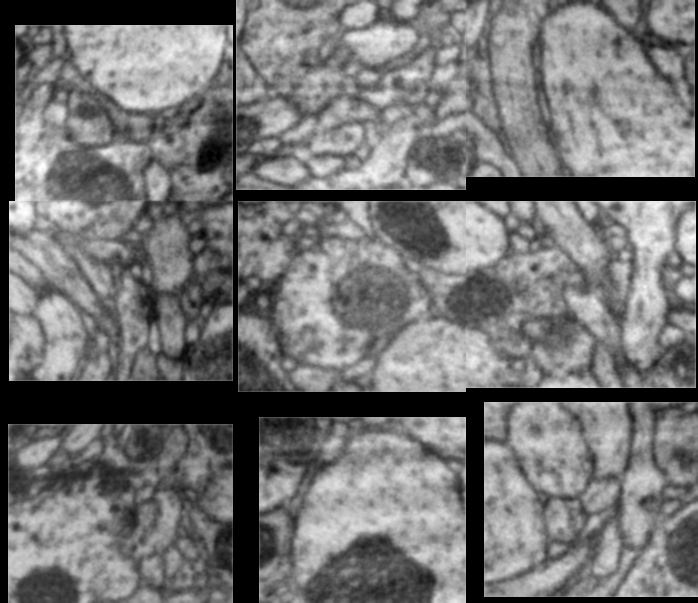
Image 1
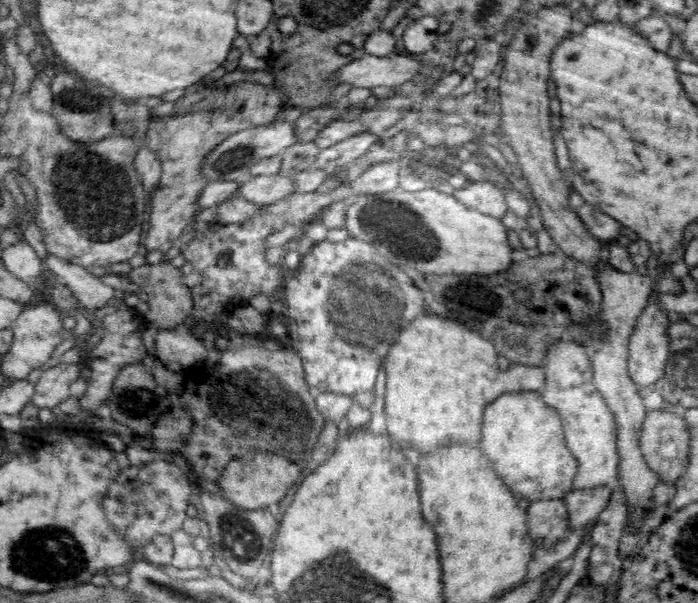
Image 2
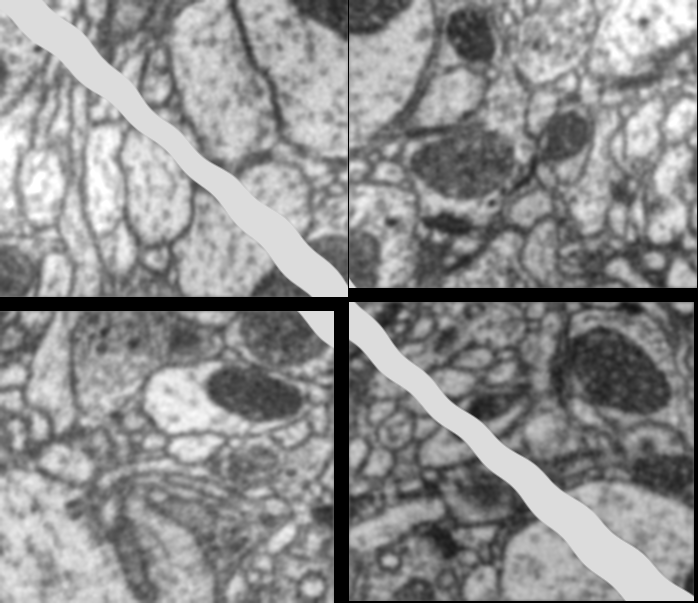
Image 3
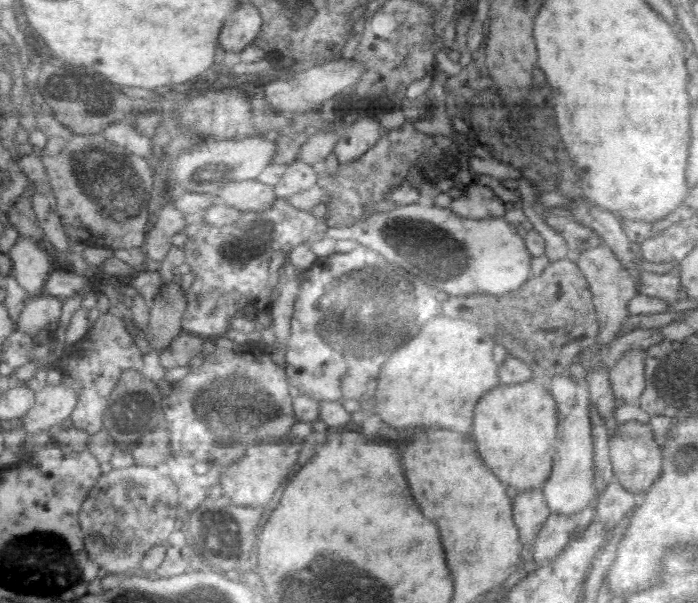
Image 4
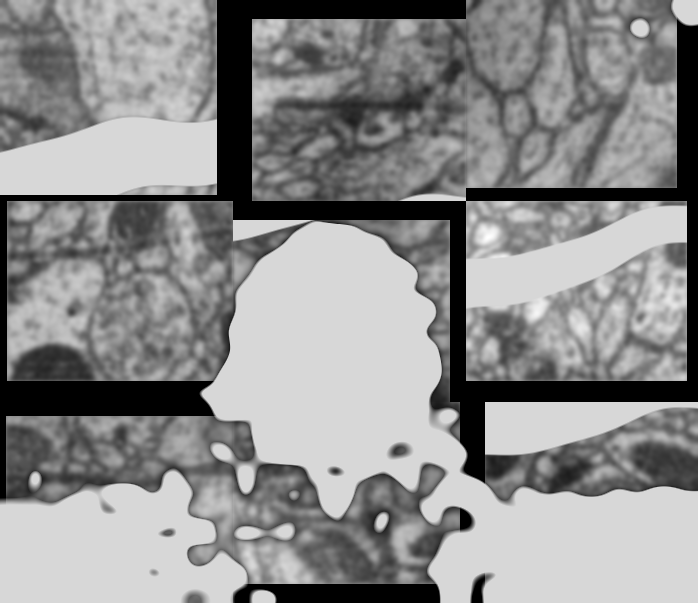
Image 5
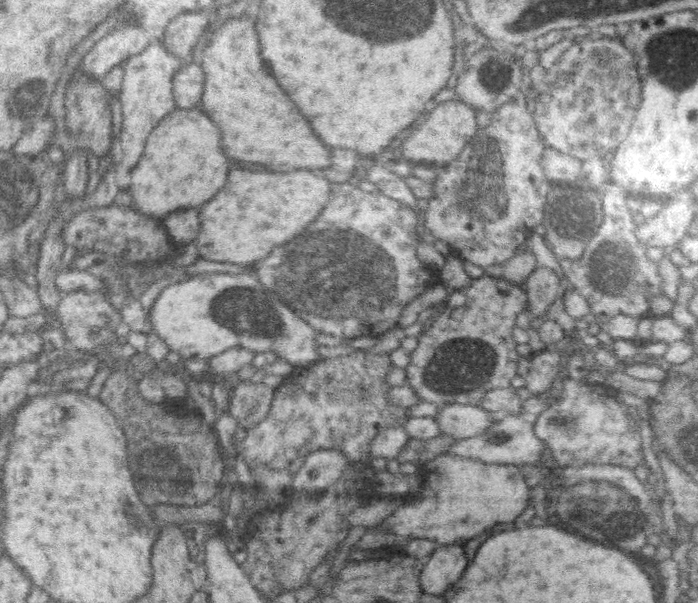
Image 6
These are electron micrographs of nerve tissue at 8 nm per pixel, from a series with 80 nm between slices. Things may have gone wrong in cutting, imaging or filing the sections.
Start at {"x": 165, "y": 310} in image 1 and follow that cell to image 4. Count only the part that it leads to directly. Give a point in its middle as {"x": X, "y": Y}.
{"x": 186, "y": 347}

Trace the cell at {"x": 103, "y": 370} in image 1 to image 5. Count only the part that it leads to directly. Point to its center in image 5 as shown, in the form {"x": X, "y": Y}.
{"x": 64, "y": 217}

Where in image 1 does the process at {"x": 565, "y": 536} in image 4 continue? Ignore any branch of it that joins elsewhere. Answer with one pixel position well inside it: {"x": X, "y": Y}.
{"x": 601, "y": 494}

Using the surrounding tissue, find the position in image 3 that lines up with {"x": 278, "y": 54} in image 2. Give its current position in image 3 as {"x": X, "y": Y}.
{"x": 451, "y": 552}

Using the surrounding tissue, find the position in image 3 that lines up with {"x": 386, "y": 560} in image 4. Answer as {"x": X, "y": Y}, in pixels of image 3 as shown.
{"x": 298, "y": 26}

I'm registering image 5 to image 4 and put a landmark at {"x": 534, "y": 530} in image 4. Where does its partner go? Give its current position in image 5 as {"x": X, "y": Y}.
{"x": 524, "y": 136}

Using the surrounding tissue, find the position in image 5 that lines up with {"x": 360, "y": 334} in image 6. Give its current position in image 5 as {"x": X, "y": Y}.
{"x": 581, "y": 469}

